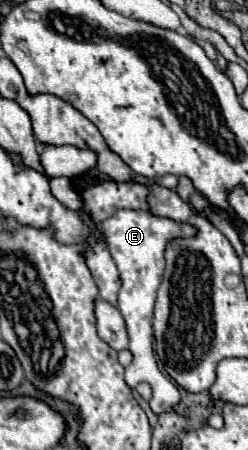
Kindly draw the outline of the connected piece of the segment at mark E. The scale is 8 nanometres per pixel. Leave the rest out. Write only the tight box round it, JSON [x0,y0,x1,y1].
[101,209,197,415]

